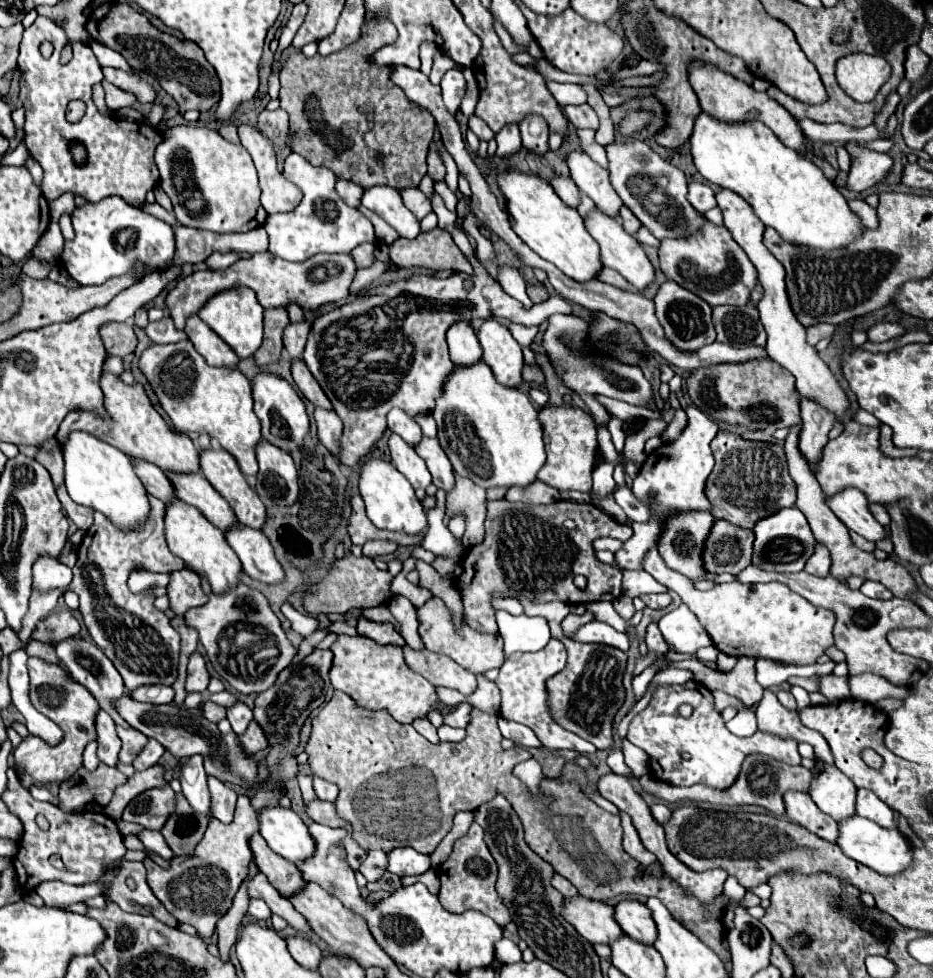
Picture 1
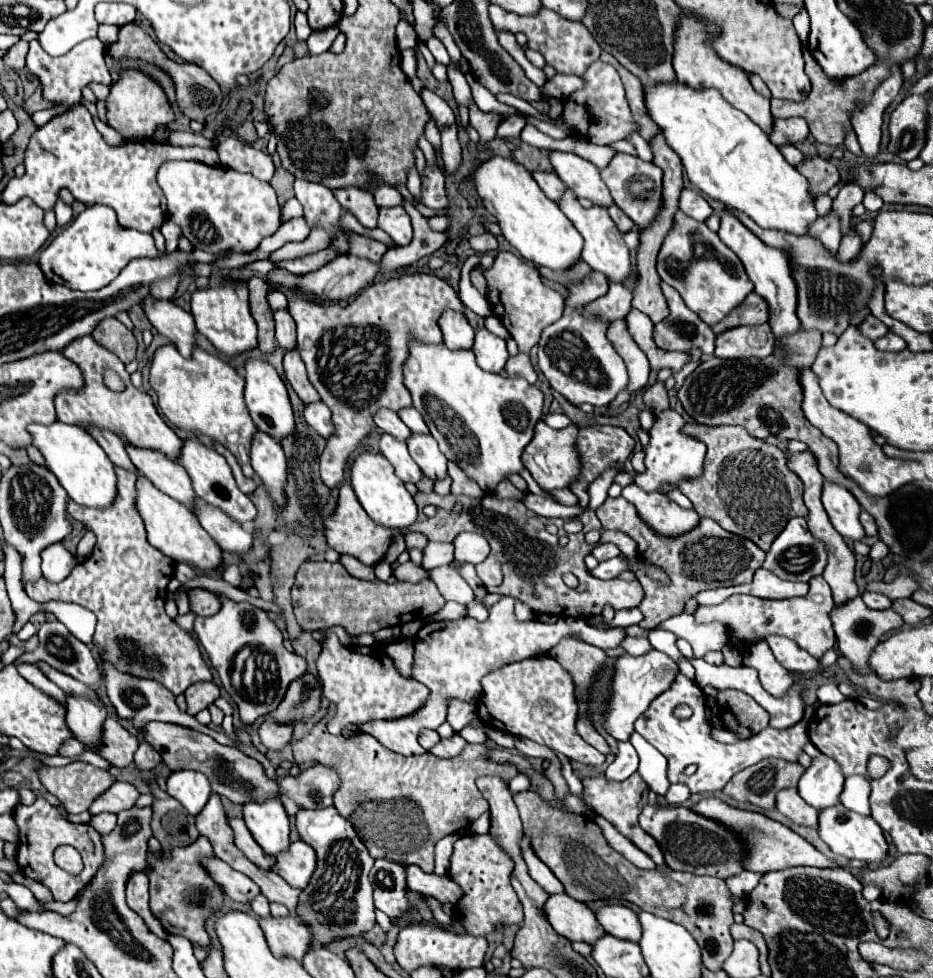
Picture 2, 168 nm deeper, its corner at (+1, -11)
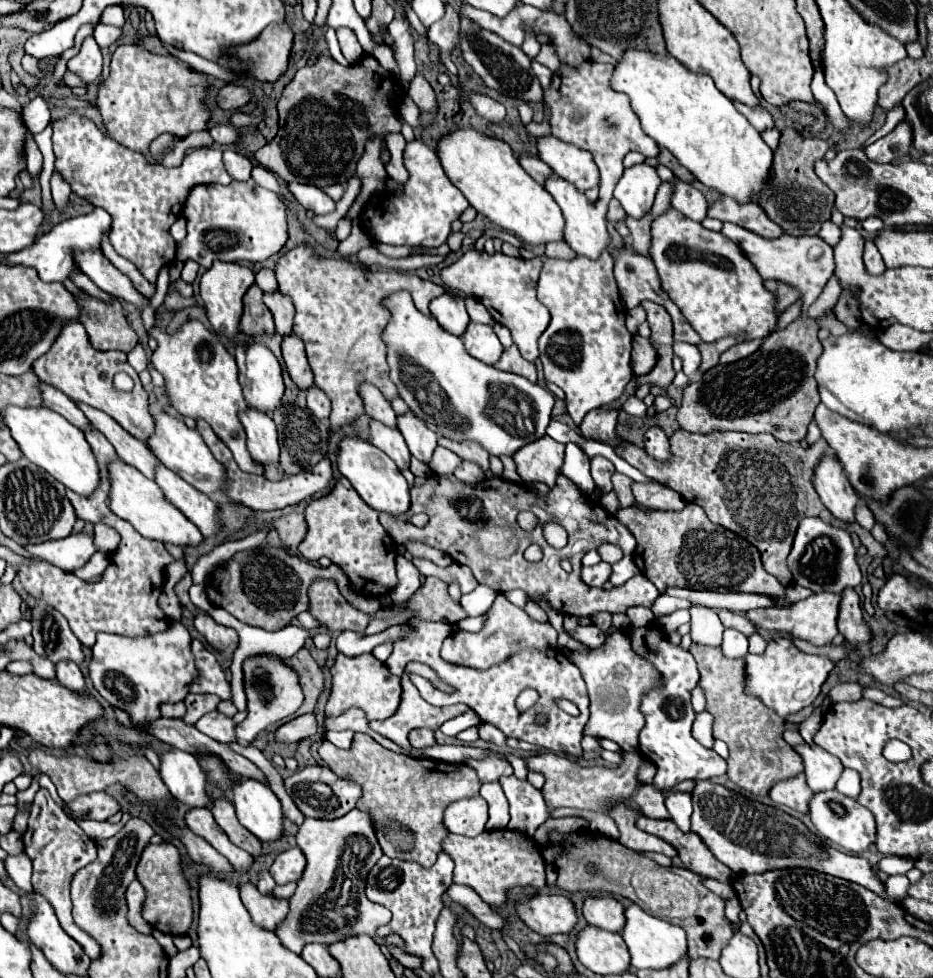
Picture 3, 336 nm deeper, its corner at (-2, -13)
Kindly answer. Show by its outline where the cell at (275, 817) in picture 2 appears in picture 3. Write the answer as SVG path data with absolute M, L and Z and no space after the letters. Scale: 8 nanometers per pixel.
M241 778L233 786L231 798L239 822L259 840L277 840L283 832L283 812L279 798L265 782Z

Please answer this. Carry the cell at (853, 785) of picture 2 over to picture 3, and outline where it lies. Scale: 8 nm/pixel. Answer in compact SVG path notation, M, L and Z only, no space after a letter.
M845 768L843 774L839 776L839 784L837 784L839 792L849 796L849 798L857 798L861 792L861 784L859 784L859 774L851 768Z

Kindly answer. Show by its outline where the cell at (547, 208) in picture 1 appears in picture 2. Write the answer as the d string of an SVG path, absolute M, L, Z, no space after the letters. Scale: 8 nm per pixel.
M494 156L488 162L484 162L476 172L474 172L474 182L476 182L476 190L478 196L484 200L486 210L496 216L498 226L502 230L502 236L534 266L546 266L550 270L568 270L572 268L582 256L582 248L584 248L584 238L580 236L580 232L576 232L574 224L564 216L564 212L560 212L560 206L556 202L552 202L550 198L544 196L544 192L540 190L540 186L536 184L536 180L532 178L532 174L516 164L510 158L502 158L502 156Z

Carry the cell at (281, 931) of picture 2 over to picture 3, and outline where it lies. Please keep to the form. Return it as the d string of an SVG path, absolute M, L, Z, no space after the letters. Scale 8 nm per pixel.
M251 882L239 884L239 894L255 924L267 930L275 930L275 926L287 916L287 910L289 910L287 900L275 898L273 894L261 894L257 886Z

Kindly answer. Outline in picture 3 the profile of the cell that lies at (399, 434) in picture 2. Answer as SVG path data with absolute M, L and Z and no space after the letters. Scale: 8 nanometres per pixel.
M363 382L363 384L359 386L359 396L361 396L361 400L363 400L365 412L367 412L371 418L375 418L375 420L379 420L379 422L383 422L383 424L387 424L387 426L391 426L391 428L397 426L397 424L395 424L397 414L393 412L389 400L385 400L383 394L381 394L373 384Z

